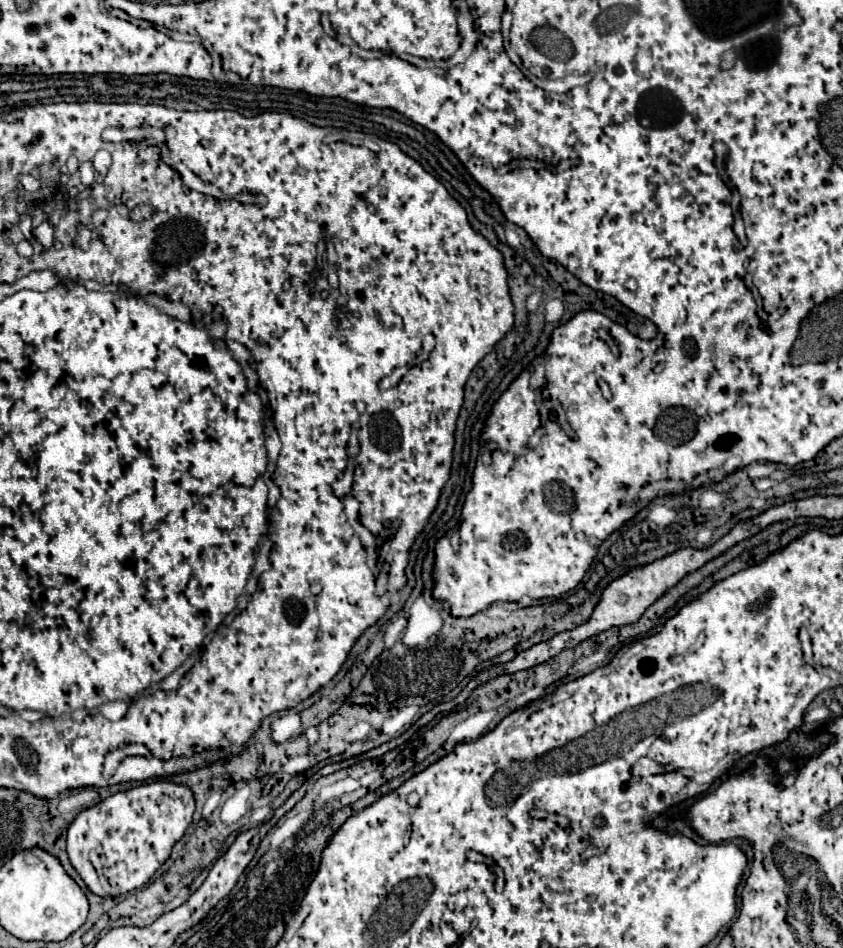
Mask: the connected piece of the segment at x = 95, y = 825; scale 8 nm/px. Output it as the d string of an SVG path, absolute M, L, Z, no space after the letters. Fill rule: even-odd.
M160 779L148 785L138 785L134 789L114 793L112 797L84 809L78 813L74 823L68 827L68 857L74 869L80 873L88 889L100 897L114 897L142 887L158 867L168 859L170 849L182 839L194 815L194 793L186 785L178 785L171 780Z

